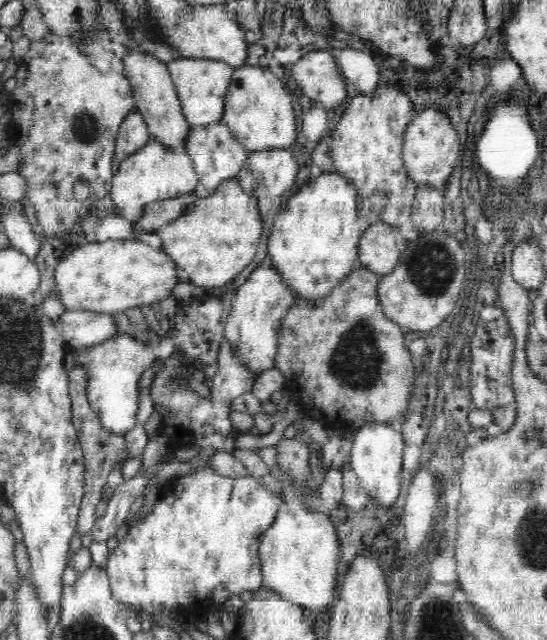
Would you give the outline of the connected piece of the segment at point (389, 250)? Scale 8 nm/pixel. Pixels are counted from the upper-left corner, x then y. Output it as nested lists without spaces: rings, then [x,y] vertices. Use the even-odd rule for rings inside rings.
[[[378,222],[363,225],[363,231],[357,265],[380,276],[390,274],[398,266],[409,241],[402,236],[398,224]]]

